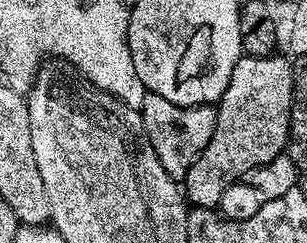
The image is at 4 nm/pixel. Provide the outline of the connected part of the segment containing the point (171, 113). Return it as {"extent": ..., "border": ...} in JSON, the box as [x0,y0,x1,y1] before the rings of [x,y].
{"extent":[138,91,215,181],"border":[[[145,91],[138,111],[150,146],[154,150],[154,154],[158,154],[158,162],[162,162],[162,170],[166,170],[166,174],[170,174],[173,180],[183,181],[190,166],[198,158],[198,154],[202,154],[202,150],[206,150],[206,146],[214,134],[215,107],[210,104],[199,104],[189,108],[178,106],[174,102],[166,102],[166,98],[162,98],[158,94]]]}

